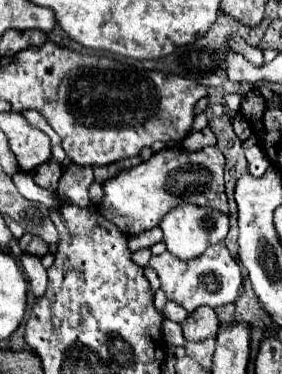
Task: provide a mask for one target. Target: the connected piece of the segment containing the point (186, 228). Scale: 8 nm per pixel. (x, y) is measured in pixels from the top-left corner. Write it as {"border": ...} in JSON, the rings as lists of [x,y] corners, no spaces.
{"border":[[[184,204],[184,206],[178,206],[172,212],[168,212],[164,216],[164,220],[160,222],[160,228],[164,232],[166,250],[170,254],[174,254],[176,258],[190,260],[190,258],[196,258],[198,254],[202,254],[212,242],[222,242],[226,238],[228,216],[220,214],[218,210],[212,210],[212,208],[200,208],[200,206]]]}

